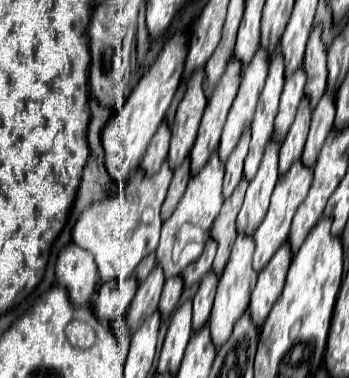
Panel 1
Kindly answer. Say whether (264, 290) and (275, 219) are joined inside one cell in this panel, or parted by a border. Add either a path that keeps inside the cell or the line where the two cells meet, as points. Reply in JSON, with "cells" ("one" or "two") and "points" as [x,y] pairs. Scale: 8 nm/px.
{"cells":"two","points":[[258,272],[261,272],[267,266],[267,263],[273,258],[279,247],[283,243],[288,242]]}

